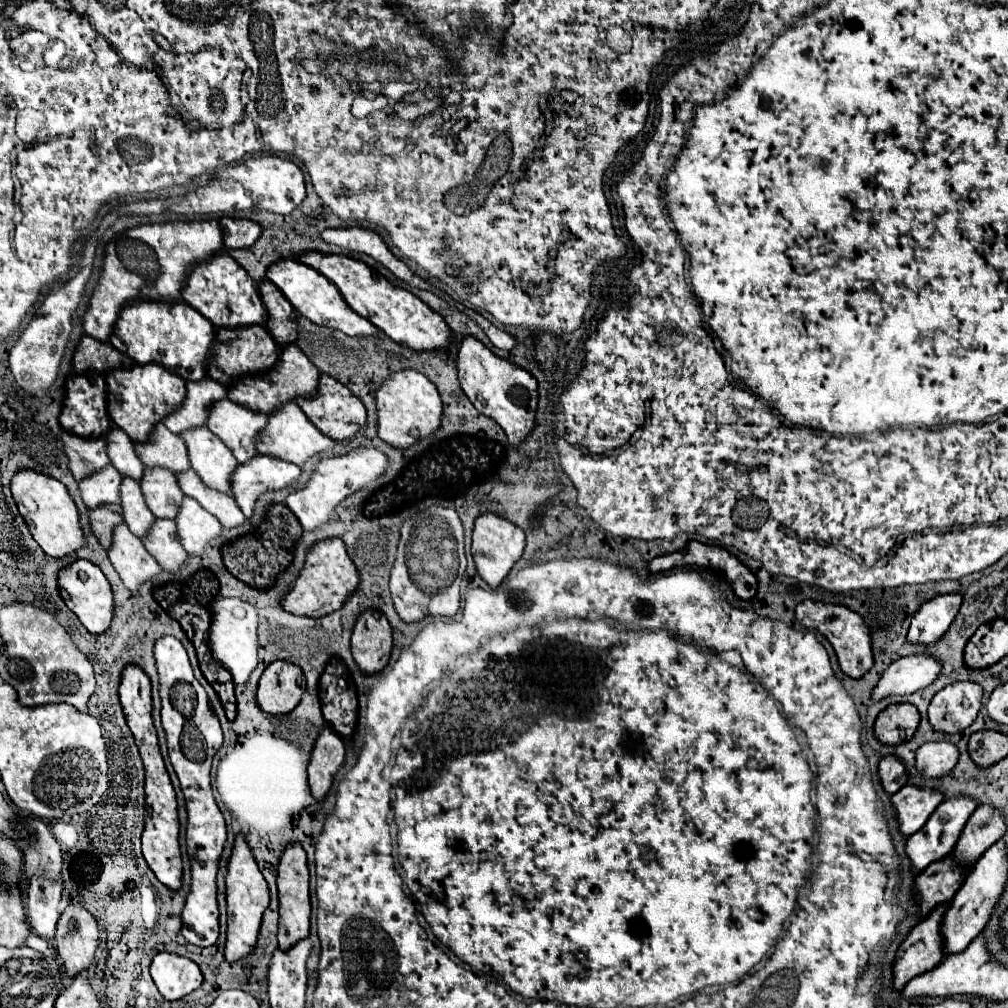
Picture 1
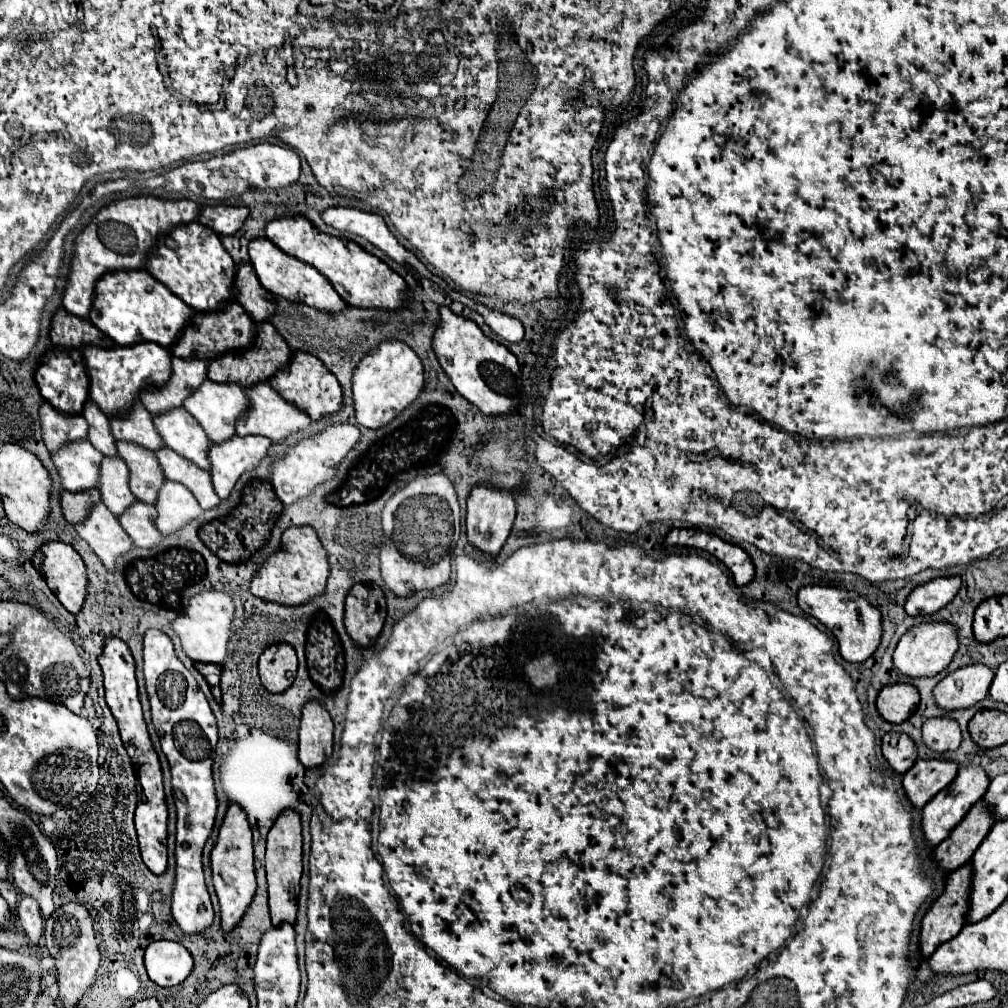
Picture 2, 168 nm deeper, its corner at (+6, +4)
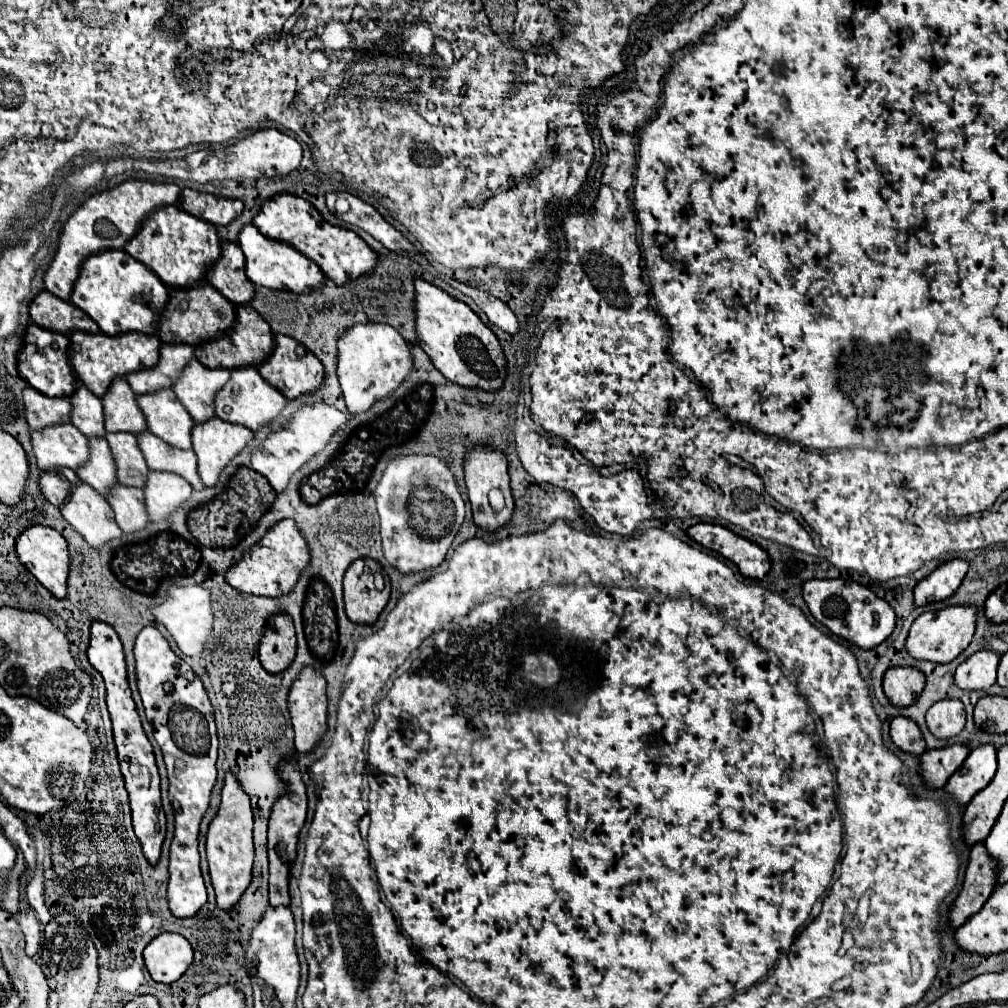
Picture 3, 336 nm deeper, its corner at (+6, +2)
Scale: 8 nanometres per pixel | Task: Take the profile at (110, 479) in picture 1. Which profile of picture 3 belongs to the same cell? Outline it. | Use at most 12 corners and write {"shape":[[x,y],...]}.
{"shape":[[72,424],[30,430],[40,470],[88,460],[88,440]]}

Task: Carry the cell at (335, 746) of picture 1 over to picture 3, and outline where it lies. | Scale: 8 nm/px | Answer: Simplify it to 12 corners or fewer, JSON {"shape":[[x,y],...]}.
{"shape":[[304,666],[288,692],[296,752],[326,732],[326,680]]}

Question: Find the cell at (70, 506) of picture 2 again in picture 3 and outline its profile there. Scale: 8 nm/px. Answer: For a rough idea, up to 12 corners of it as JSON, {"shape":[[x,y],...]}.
{"shape":[[70,468],[40,472],[42,494],[54,506],[80,478]]}

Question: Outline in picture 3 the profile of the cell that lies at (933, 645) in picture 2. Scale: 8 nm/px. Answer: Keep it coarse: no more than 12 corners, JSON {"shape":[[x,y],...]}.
{"shape":[[972,604],[922,612],[906,648],[946,664],[976,630]]}

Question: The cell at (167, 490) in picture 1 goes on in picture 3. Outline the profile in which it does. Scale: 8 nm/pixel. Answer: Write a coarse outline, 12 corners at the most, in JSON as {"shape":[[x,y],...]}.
{"shape":[[106,434],[120,484],[144,486],[148,466],[136,436]]}

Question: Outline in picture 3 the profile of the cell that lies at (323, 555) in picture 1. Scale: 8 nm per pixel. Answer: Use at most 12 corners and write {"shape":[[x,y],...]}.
{"shape":[[296,522],[272,524],[226,572],[246,594],[282,596],[310,562]]}

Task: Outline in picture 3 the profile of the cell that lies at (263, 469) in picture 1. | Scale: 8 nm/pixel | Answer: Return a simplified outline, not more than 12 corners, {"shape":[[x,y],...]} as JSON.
{"shape":[[214,416],[192,428],[198,474],[214,486],[252,430]]}

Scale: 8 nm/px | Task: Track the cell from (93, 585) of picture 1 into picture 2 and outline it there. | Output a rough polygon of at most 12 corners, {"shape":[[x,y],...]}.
{"shape":[[50,542],[32,564],[62,606],[78,614],[88,574],[70,544]]}

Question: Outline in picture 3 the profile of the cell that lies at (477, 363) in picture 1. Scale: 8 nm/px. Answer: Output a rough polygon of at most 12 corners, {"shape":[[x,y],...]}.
{"shape":[[414,280],[416,336],[452,382],[496,392],[494,332],[442,288]]}

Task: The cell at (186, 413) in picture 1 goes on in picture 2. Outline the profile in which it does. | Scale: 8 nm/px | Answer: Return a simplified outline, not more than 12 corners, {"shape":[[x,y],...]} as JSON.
{"shape":[[172,358],[172,378],[140,400],[156,416],[180,408],[208,362]]}

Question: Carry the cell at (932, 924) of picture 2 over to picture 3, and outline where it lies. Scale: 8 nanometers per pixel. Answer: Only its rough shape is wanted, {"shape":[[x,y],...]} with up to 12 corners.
{"shape":[[974,844],[950,910],[960,928],[996,888],[998,864]]}

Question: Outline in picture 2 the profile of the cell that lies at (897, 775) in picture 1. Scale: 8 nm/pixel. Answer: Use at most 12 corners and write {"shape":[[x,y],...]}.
{"shape":[[906,734],[882,738],[890,768],[906,774],[916,762],[916,746]]}

